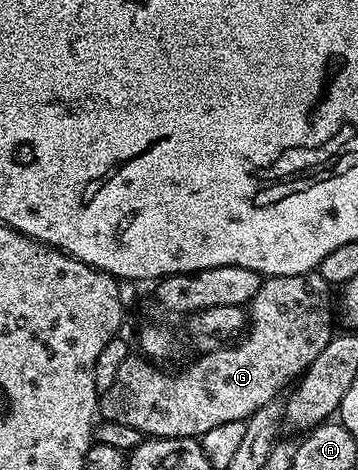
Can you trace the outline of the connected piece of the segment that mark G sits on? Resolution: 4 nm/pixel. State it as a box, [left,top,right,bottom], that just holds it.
[98,271,333,438]

